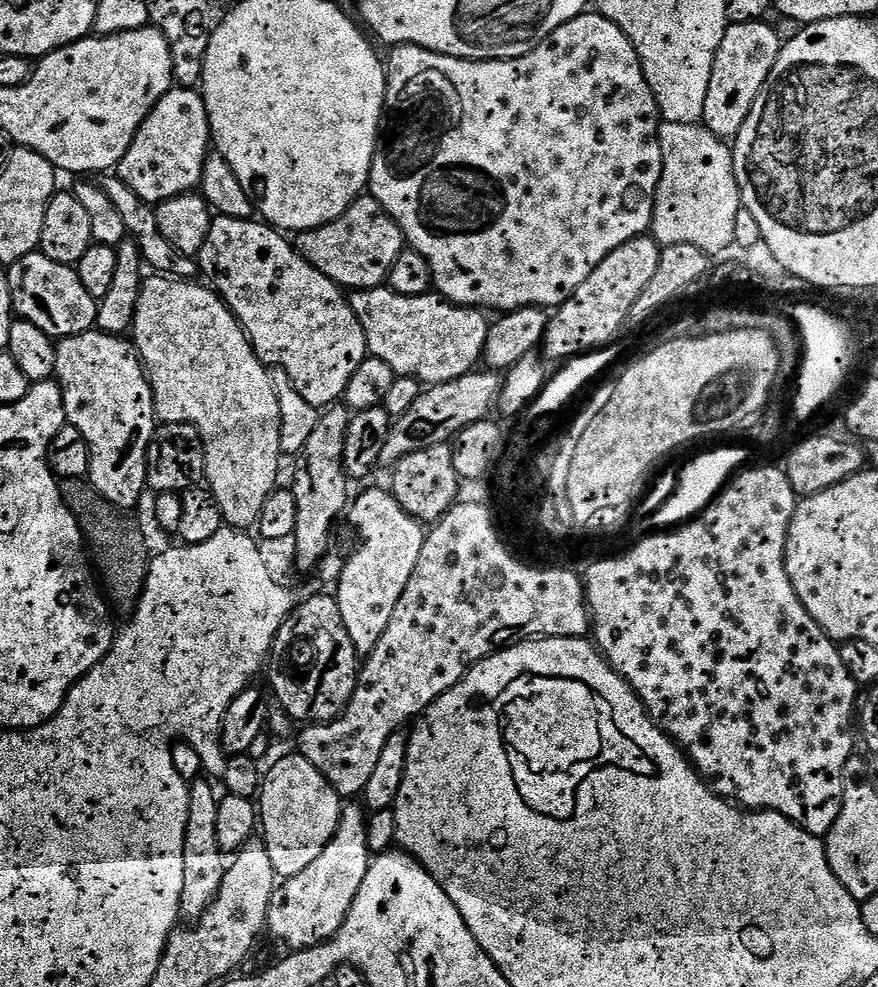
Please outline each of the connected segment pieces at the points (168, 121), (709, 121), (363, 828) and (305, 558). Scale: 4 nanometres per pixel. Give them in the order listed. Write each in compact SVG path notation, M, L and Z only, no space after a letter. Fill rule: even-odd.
M173 87L150 110L118 165L118 175L153 206L199 189L204 160L210 151L208 115L203 95L191 88Z
M768 22L729 23L722 46L718 46L718 54L714 58L710 90L706 90L704 127L721 138L735 138L740 133L770 70L774 70L781 47L782 39Z
M348 802L343 805L338 830L334 838L330 838L326 850L322 850L322 854L318 854L318 858L314 858L314 862L302 870L302 874L287 877L282 884L282 894L270 898L267 931L272 931L288 950L317 948L319 944L333 939L350 906L354 906L358 890L362 890L362 878L366 878L370 855L365 809L357 804Z
M332 406L321 415L314 434L310 434L303 452L299 453L296 464L296 485L291 492L298 502L296 519L296 568L300 572L312 572L320 564L320 559L328 552L332 540L332 523L345 515L350 504L348 496L349 477L344 470L344 447L350 412L344 406Z

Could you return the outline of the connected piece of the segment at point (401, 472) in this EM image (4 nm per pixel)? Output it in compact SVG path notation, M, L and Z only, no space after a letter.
M451 443L432 445L428 449L406 454L391 469L392 496L402 506L402 510L410 513L415 520L435 522L442 519L452 505L457 503L462 487L460 475L454 470Z

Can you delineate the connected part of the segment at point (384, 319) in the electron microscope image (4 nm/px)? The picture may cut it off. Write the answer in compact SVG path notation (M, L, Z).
M387 286L353 291L350 299L354 314L362 322L369 353L375 359L386 362L397 376L409 376L412 380L419 380L421 385L431 386L464 376L479 365L476 363L481 363L490 320L479 308L453 304L439 294L399 296Z

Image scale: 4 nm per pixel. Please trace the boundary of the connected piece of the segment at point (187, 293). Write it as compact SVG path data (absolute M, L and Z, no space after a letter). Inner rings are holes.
M152 274L141 283L140 297L136 307L136 316L132 320L131 335L136 335L134 347L143 363L145 372L148 373L148 383L152 386L152 400L156 403L157 417L165 424L193 424L200 431L200 437L204 440L204 474L207 487L216 500L220 513L224 516L225 525L237 530L247 529L247 524L255 525L260 518L262 506L268 501L268 497L277 491L276 475L280 472L280 411L278 410L278 398L274 394L272 377L269 369L264 369L265 361L257 356L244 333L244 328L231 308L220 298L220 293L211 287L193 282L191 279L173 279L168 275Z

